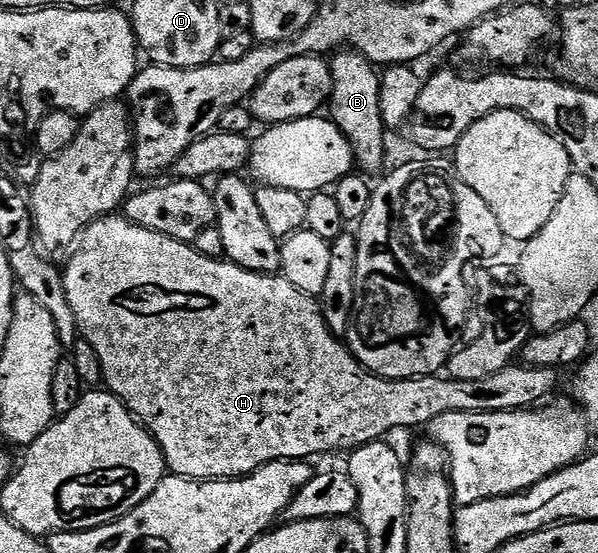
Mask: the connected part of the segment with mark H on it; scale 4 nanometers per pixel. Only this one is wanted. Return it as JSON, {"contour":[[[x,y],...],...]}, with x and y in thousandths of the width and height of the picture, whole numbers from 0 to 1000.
{"contour":[[[179,389],[156,400],[130,430],[127,448],[115,459],[102,492],[107,526],[112,528],[114,550],[125,570],[132,604],[161,635],[167,649],[176,702],[196,714],[217,738],[217,745],[244,770],[274,823],[279,850],[294,863],[319,863],[329,870],[416,863],[420,855],[457,834],[525,830],[530,819],[559,819],[564,812],[574,816],[597,812],[617,797],[644,792],[652,787],[645,783],[656,781],[657,776],[686,776],[691,769],[712,772],[722,758],[729,758],[729,750],[836,747],[858,740],[885,740],[911,727],[911,718],[933,696],[931,665],[881,656],[868,656],[870,660],[855,656],[829,671],[829,678],[816,678],[816,685],[788,689],[761,689],[744,680],[739,684],[739,678],[687,682],[682,689],[630,682],[605,665],[605,658],[594,649],[584,629],[542,584],[530,542],[488,519],[488,512],[482,512],[477,501],[450,494],[423,494],[383,468],[343,465],[324,450],[323,441],[296,436],[273,421],[247,418],[221,403],[207,389]]]}

